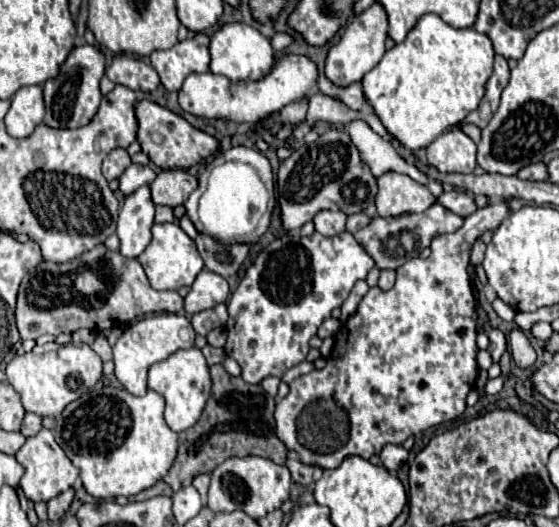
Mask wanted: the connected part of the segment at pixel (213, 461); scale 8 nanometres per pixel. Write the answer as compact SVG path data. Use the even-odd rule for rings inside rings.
M221 364L211 366L211 380L211 398L203 410L203 416L195 426L179 432L179 454L163 478L173 488L173 492L189 486L201 472L211 474L221 462L225 462L225 458L245 458L249 454L257 454L261 458L269 458L271 462L285 464L287 448L275 436L275 400L265 394L261 386L253 386L241 378L229 376Z

